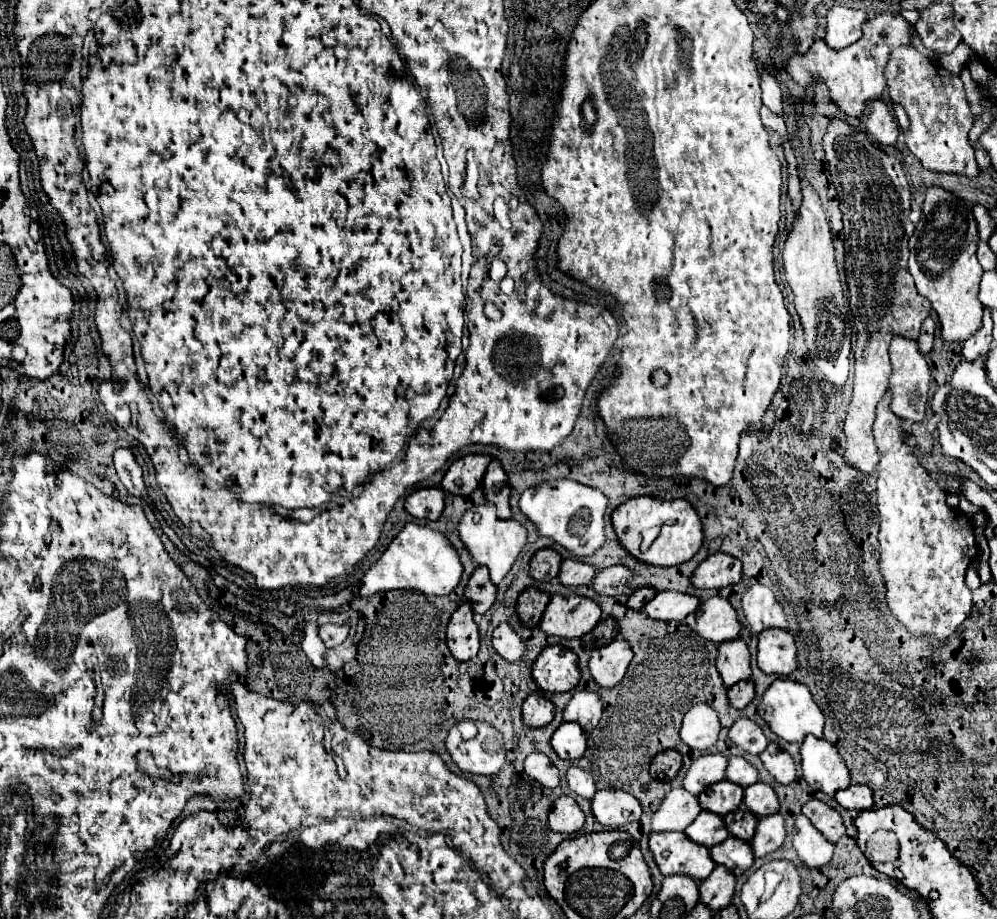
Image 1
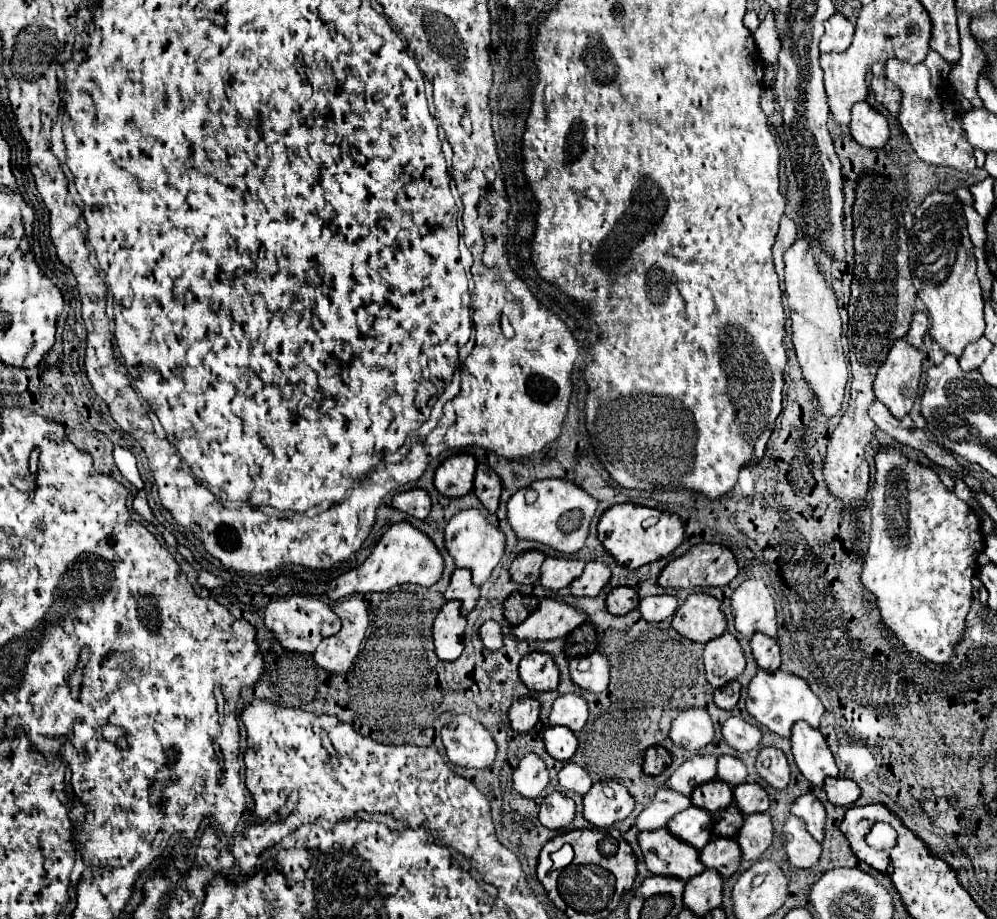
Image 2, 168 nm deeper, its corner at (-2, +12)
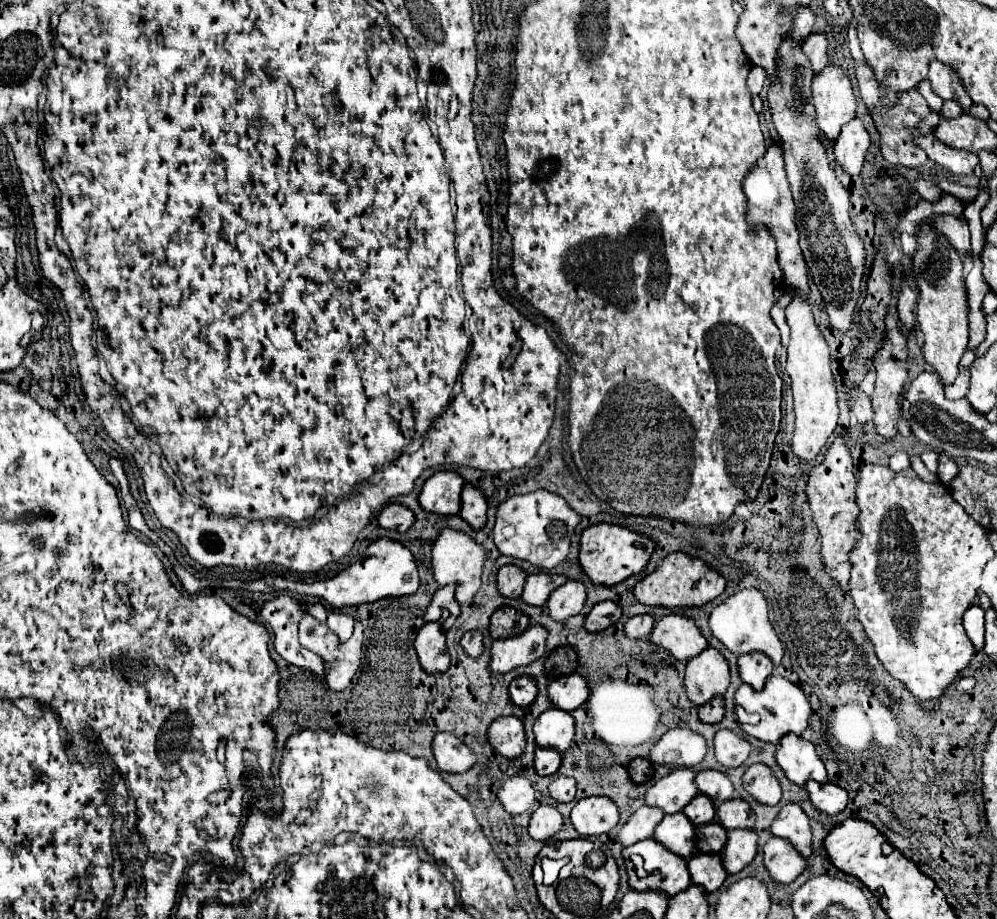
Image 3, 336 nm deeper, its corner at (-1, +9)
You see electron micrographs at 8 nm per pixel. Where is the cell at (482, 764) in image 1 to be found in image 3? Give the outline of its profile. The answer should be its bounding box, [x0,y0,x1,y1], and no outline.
[433,732,477,772]

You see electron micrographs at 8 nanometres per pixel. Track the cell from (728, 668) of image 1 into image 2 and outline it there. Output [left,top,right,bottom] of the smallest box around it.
[702,633,746,689]

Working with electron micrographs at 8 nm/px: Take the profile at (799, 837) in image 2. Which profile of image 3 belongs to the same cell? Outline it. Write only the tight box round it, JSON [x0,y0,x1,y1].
[763,836,807,884]

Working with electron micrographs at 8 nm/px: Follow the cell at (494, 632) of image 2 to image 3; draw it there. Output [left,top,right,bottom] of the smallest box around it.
[461,630,483,656]

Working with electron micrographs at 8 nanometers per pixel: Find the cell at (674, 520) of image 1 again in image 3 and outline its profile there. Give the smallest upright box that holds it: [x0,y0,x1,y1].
[579,522,657,586]

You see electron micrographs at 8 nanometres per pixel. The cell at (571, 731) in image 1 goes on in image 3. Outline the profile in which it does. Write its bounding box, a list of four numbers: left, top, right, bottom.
[535,750,563,776]

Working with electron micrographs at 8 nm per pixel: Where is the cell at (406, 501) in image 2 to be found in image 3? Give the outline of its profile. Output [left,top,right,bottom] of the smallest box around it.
[377,504,415,532]

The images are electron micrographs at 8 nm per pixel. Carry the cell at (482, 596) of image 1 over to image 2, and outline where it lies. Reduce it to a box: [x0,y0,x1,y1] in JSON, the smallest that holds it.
[444,569,480,617]

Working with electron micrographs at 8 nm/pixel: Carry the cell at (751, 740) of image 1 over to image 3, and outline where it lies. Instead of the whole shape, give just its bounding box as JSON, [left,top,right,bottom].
[715,728,751,766]

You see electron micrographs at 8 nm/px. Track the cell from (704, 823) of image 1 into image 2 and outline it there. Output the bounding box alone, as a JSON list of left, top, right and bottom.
[666,807,712,849]

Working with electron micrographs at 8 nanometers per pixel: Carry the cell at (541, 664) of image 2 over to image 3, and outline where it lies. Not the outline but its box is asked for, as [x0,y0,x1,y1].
[509,674,537,706]

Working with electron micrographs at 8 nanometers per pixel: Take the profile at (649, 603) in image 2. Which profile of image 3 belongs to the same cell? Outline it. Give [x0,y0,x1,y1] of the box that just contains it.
[625,614,655,638]

